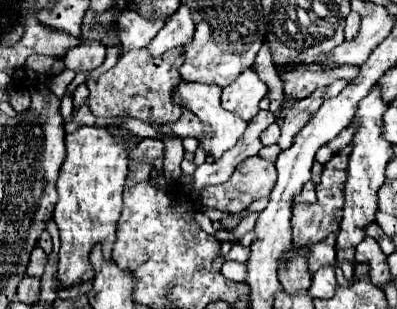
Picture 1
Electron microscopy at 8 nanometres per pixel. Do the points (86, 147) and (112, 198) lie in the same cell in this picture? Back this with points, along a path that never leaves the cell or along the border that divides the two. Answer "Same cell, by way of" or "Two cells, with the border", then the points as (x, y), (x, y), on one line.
Same cell, by way of (103, 189), (106, 204)

